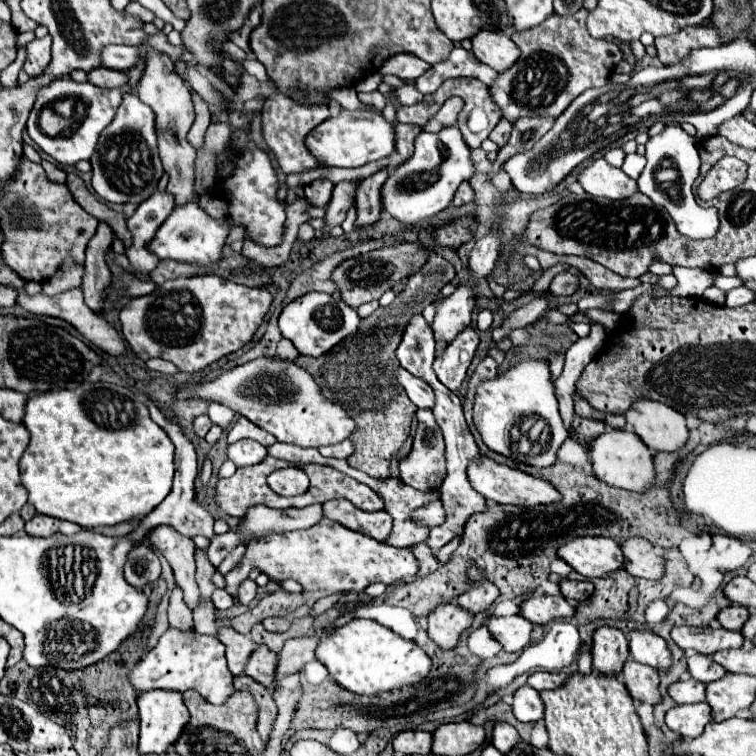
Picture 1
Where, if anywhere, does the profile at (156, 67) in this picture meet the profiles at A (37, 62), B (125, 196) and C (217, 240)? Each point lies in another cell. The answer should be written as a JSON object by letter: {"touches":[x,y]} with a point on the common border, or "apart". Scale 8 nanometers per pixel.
{"A":"apart","B":{"touches":[154,127]},"C":{"touches":[187,201]}}

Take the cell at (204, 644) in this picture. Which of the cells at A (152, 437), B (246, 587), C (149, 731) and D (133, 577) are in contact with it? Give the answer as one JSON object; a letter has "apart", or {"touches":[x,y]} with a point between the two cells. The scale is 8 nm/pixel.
{"A":"apart","B":"apart","C":{"touches":[163,689]},"D":"apart"}

